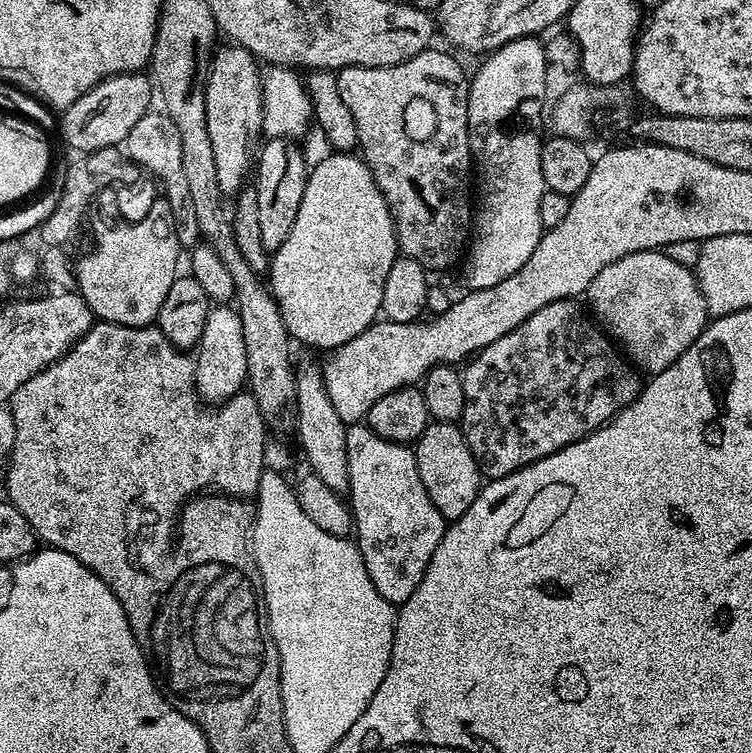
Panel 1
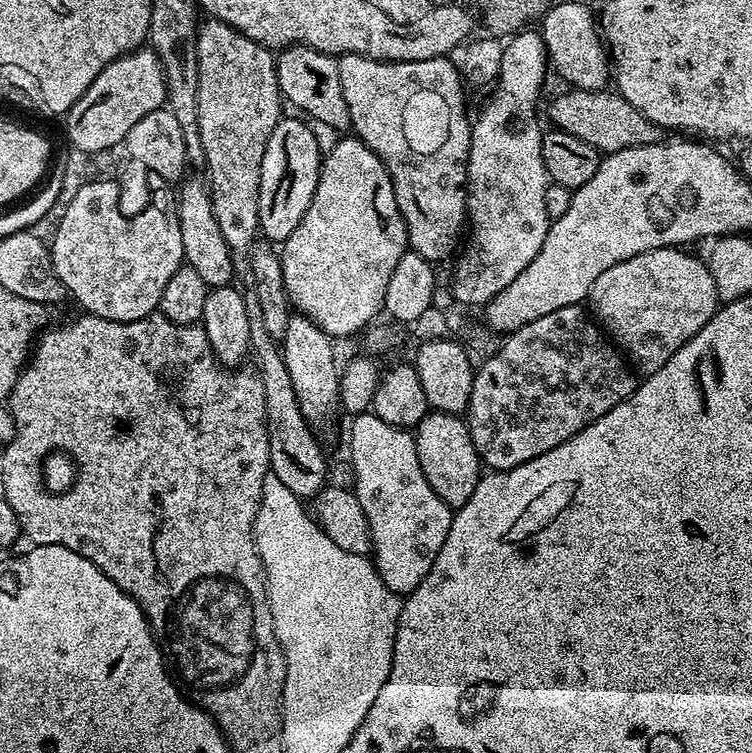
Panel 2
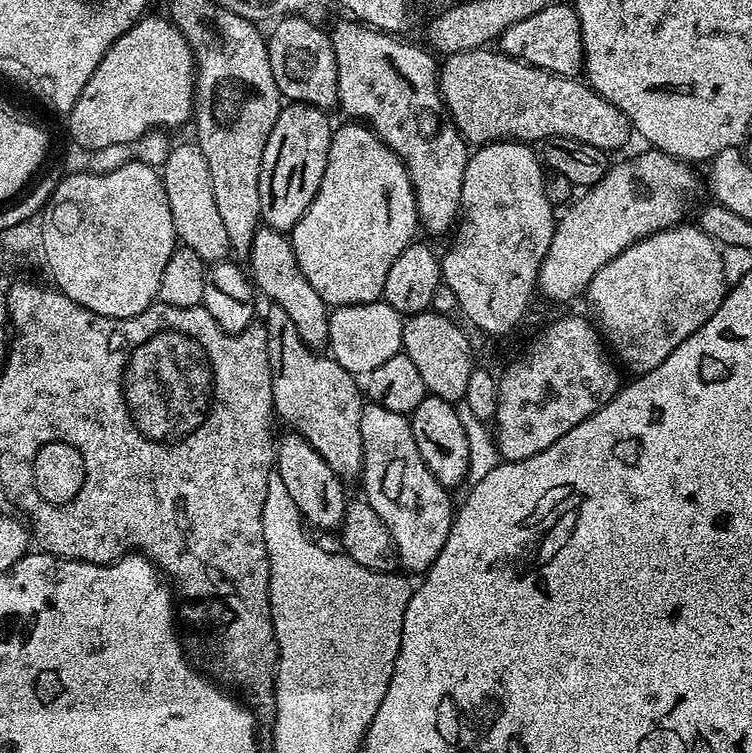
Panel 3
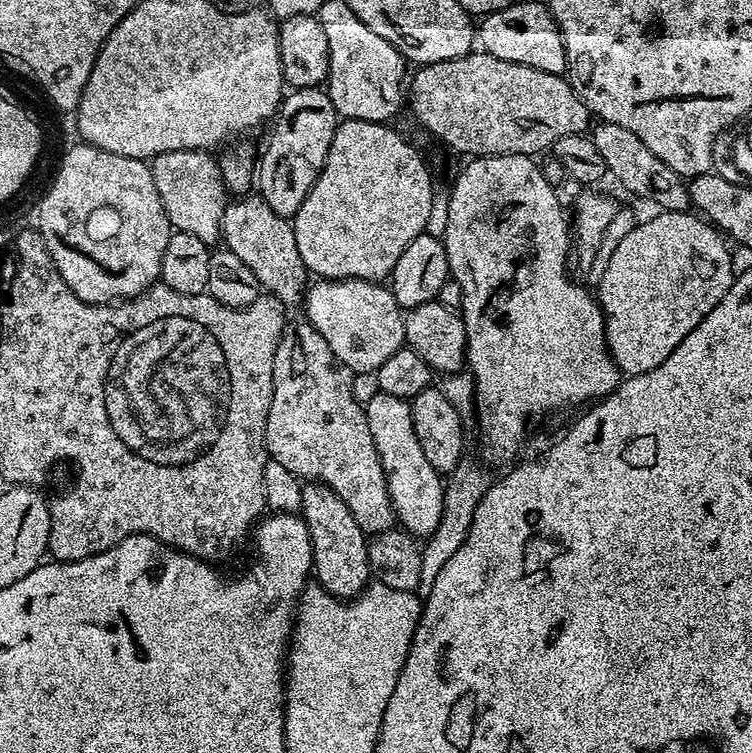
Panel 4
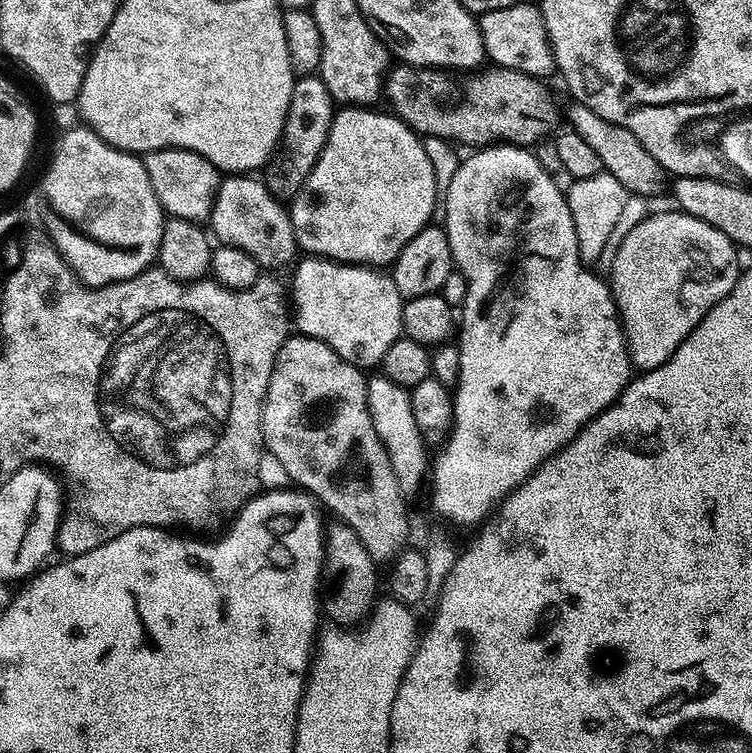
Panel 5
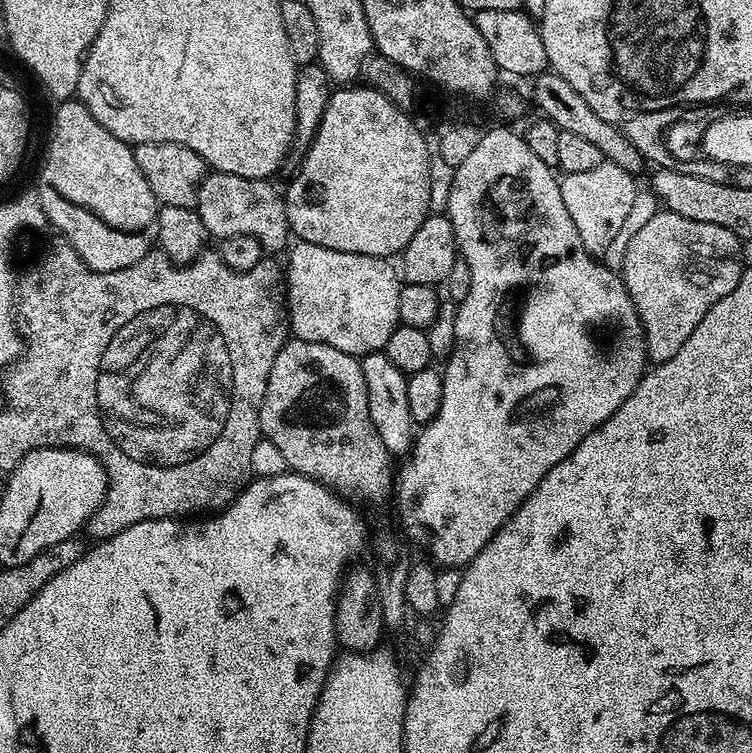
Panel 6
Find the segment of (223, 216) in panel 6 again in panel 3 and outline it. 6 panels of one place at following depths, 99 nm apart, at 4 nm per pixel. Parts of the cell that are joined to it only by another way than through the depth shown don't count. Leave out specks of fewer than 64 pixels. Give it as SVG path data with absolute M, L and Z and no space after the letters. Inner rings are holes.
M267 226L258 228L251 246L248 266L257 291L262 296L264 294L268 297L266 299L271 303L282 306L282 310L289 315L294 326L297 327L302 340L314 349L323 347L328 342L330 312L324 299L310 286L306 276L302 274L291 241L283 233Z

